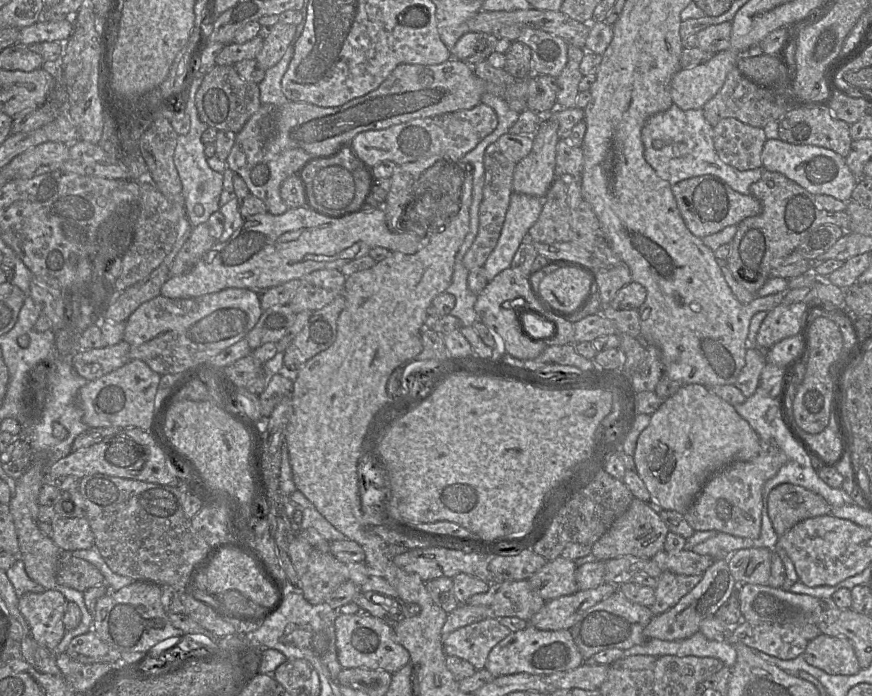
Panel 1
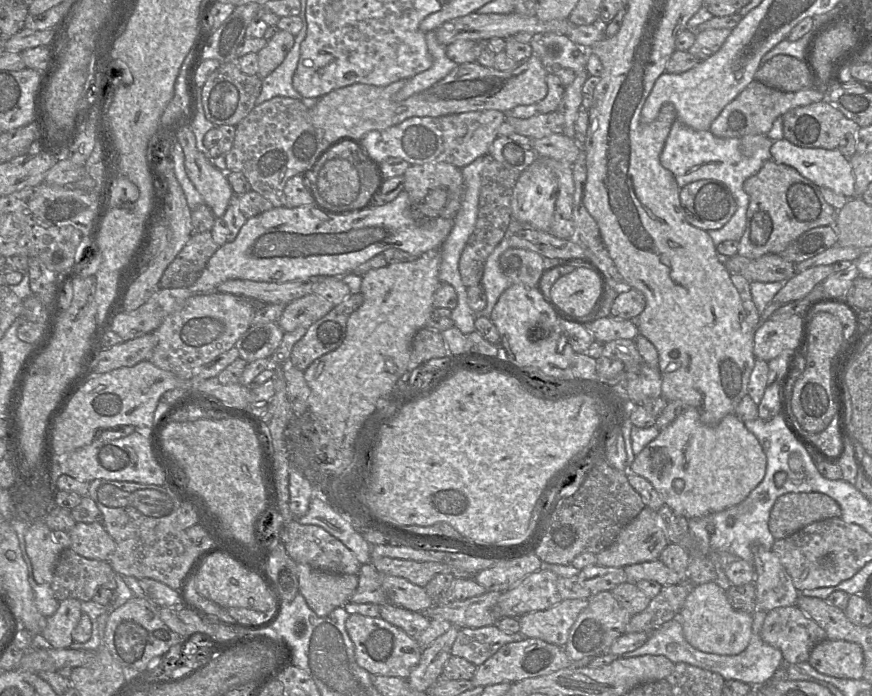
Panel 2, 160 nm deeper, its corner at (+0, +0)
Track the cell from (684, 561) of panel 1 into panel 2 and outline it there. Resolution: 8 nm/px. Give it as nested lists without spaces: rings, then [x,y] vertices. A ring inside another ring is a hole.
[[[660,559],[627,565],[624,570],[628,583],[636,584],[640,580],[653,580],[662,586],[669,586],[683,582],[682,578]]]

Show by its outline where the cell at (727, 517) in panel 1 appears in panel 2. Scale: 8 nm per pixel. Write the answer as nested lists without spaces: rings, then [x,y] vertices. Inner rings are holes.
[[[753,546],[757,610],[796,605],[799,591],[780,559],[762,546]]]

